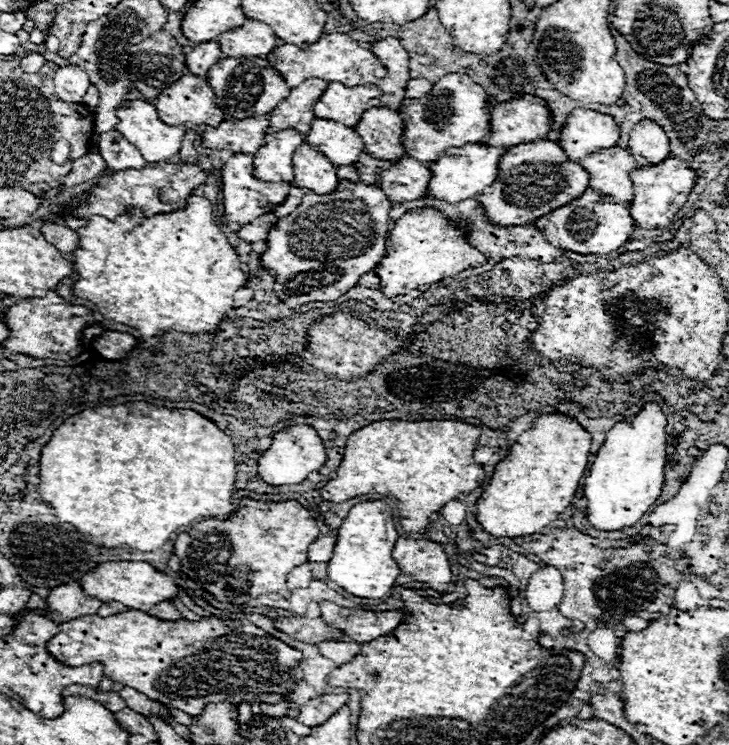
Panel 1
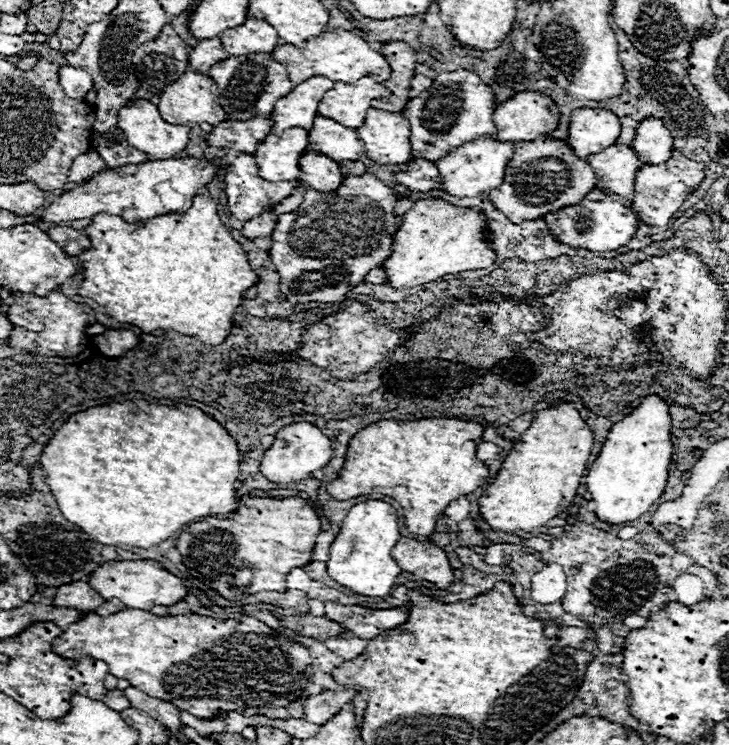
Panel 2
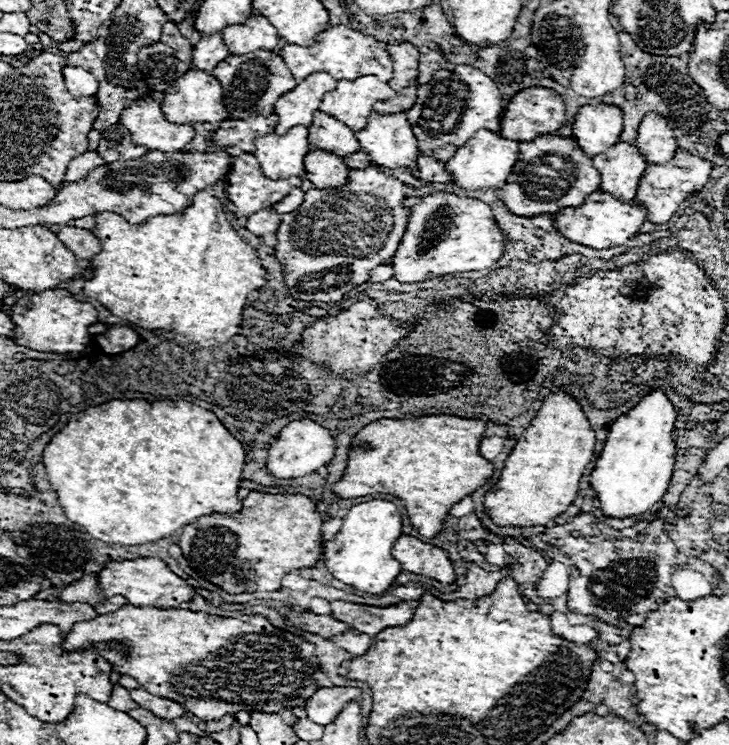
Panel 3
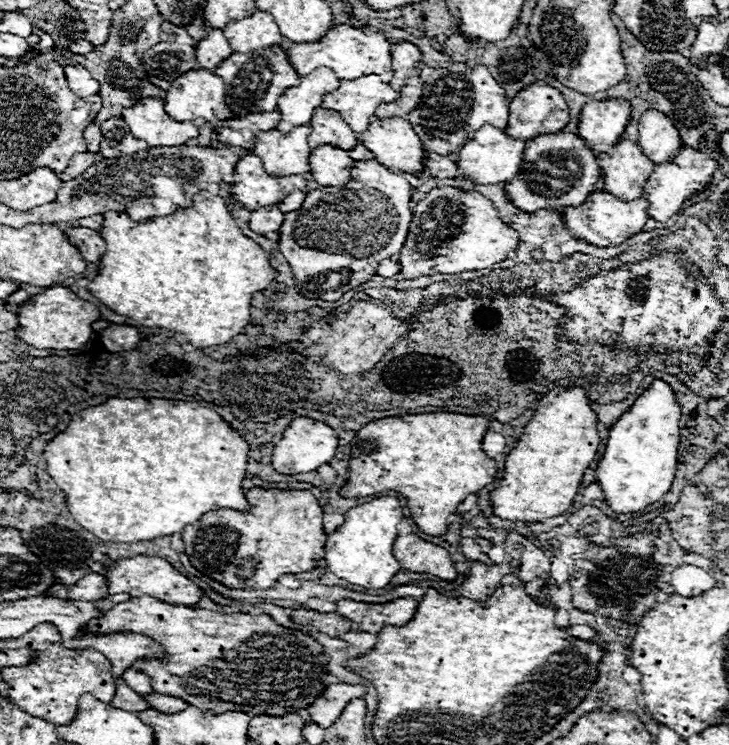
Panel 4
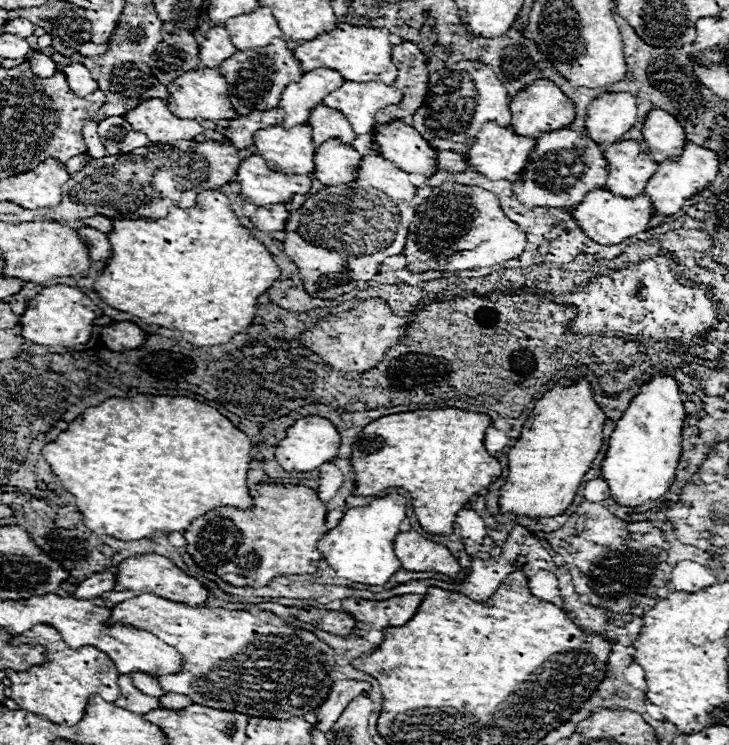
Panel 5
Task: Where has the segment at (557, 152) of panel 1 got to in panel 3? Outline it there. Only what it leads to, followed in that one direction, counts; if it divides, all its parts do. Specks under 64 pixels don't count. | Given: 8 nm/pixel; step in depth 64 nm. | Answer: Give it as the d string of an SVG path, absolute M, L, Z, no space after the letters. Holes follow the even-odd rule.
M538 136L532 142L520 144L520 156L514 166L512 176L504 184L504 188L496 190L496 196L504 200L510 212L516 216L538 216L540 212L560 212L566 206L580 206L590 192L600 190L600 172L594 168L592 158L578 146L572 136Z

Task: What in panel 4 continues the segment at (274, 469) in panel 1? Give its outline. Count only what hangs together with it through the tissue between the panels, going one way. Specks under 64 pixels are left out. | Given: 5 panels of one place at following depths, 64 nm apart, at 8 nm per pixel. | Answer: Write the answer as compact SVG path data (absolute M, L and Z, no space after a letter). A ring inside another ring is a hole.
M302 416L292 420L292 424L284 430L284 438L274 444L272 466L280 474L314 472L320 464L328 464L336 456L336 448L338 448L338 436L328 424Z

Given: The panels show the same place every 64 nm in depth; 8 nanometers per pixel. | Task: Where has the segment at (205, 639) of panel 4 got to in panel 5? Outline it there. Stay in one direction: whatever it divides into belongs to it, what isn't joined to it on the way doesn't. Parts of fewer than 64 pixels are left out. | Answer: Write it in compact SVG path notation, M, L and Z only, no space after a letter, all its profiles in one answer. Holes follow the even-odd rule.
M142 594L142 596L136 596L132 600L124 600L122 604L116 604L112 608L112 616L108 620L108 624L116 624L116 622L122 622L122 624L130 624L134 628L140 628L140 630L146 630L150 634L154 634L156 638L164 640L166 644L174 646L182 656L184 656L184 668L182 672L178 672L178 676L162 676L158 680L158 684L162 686L164 692L174 692L174 694L186 694L192 698L194 704L202 704L202 706L208 706L208 708L218 708L218 710L228 710L228 712L240 712L240 714L246 714L246 716L258 716L258 718L272 718L272 720L288 720L292 716L304 716L306 712L314 712L330 694L332 690L332 684L334 680L330 678L330 670L334 668L334 650L318 640L314 636L314 632L308 632L308 630L302 630L302 628L296 628L296 626L290 626L290 624L284 624L276 614L264 610L260 614L250 614L246 610L224 610L224 608L206 608L206 606L186 606L186 604L180 604L180 602L170 602L170 600L164 600L160 596L154 596L154 594Z

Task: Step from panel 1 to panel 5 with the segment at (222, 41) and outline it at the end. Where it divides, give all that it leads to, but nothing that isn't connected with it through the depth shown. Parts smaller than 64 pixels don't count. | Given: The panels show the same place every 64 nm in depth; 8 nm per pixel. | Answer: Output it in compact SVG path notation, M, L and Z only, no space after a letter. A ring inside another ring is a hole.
M258 6L248 16L234 16L224 24L236 50L254 50L268 46L274 38L282 38L282 30L272 10Z

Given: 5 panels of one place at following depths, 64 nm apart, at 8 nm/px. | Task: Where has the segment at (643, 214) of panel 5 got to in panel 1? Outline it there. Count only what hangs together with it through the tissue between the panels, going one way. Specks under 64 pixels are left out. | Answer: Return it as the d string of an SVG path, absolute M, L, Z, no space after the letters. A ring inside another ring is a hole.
M588 188L578 200L572 200L568 206L556 208L536 220L536 226L544 232L544 236L558 248L566 248L578 254L610 254L616 252L624 242L630 240L636 222L632 220L626 206L620 206L616 202L602 202L608 200L606 196L596 194L592 188Z

